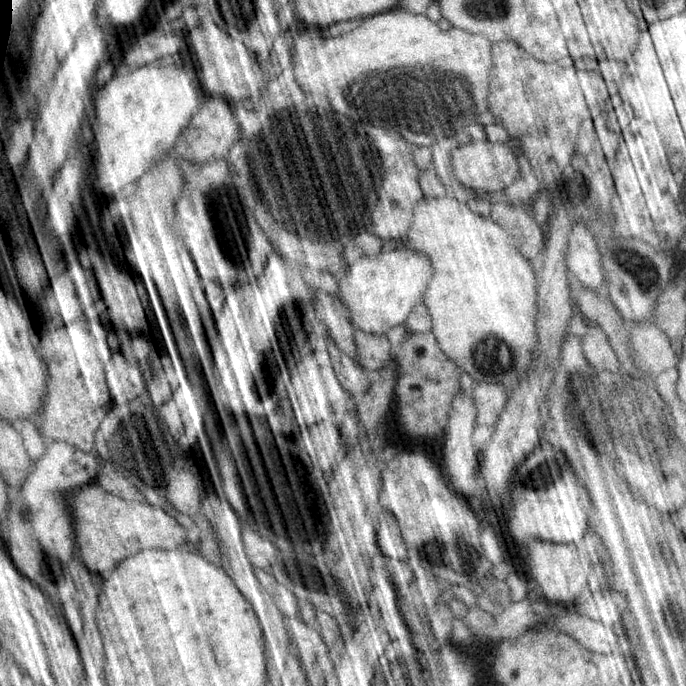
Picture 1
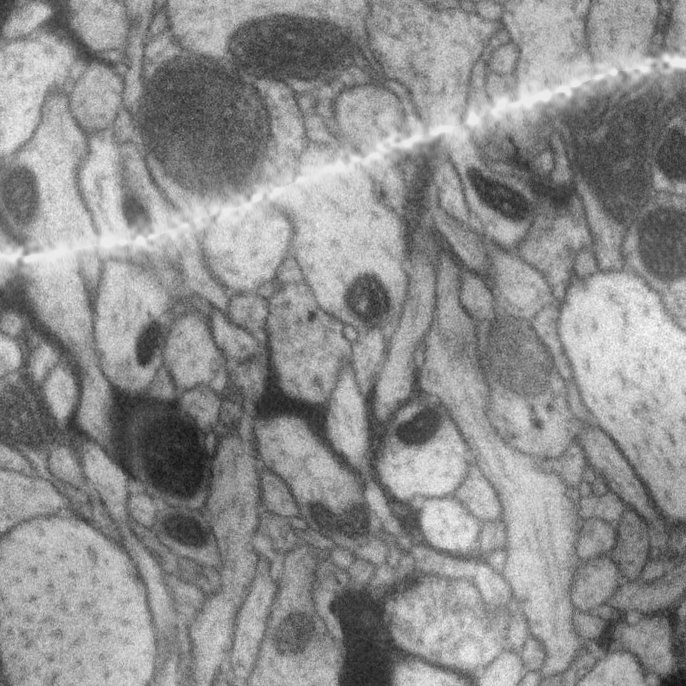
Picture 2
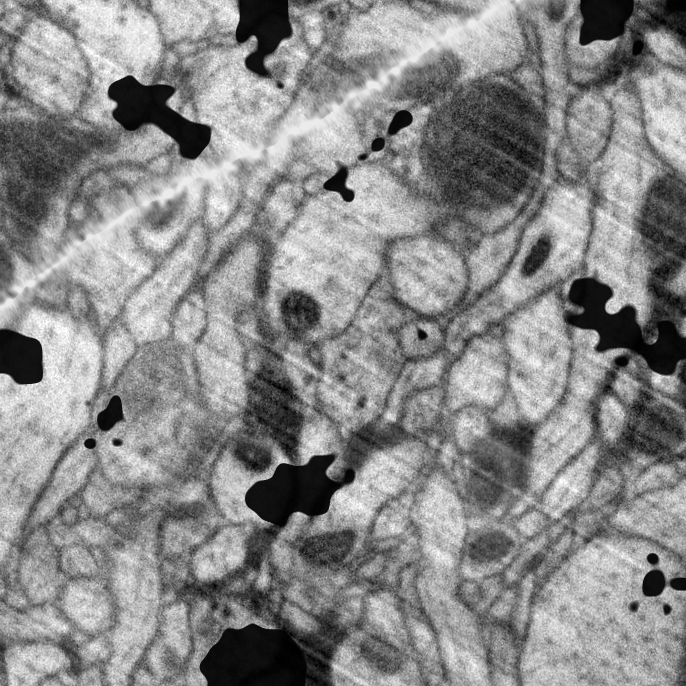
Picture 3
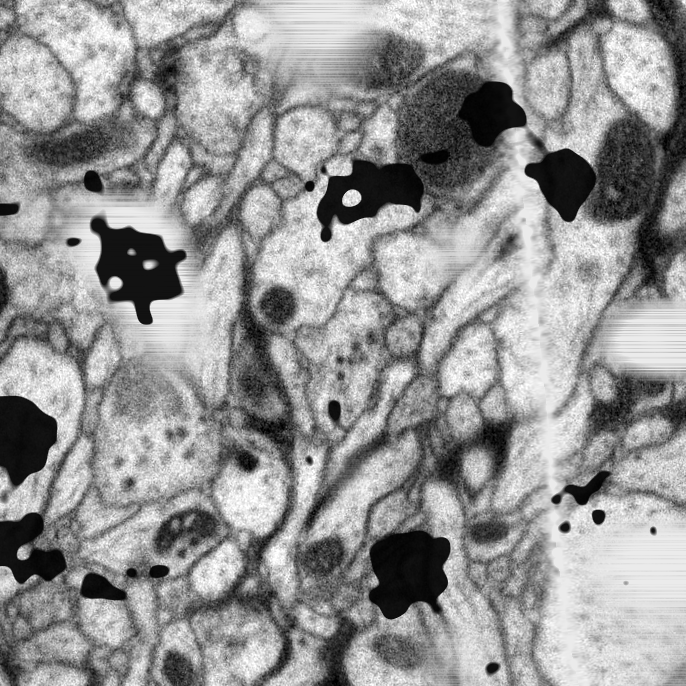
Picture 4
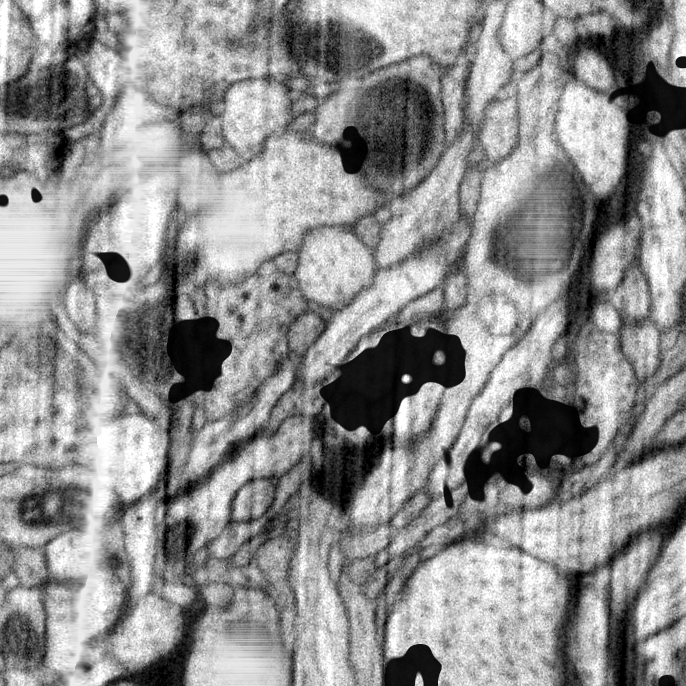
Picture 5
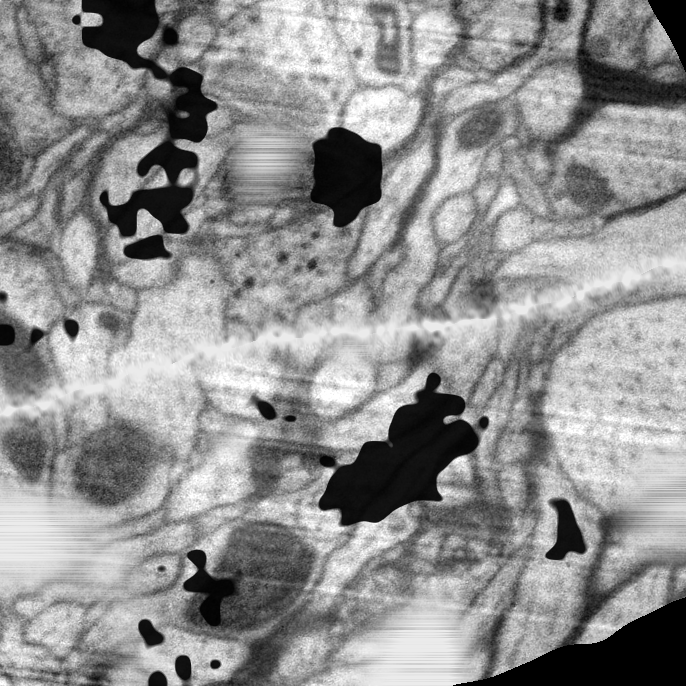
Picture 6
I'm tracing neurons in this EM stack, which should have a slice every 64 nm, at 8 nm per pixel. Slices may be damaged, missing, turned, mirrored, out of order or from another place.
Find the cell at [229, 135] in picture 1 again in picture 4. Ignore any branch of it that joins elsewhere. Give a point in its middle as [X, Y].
[550, 74]

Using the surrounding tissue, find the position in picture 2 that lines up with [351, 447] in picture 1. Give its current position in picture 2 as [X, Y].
[235, 403]

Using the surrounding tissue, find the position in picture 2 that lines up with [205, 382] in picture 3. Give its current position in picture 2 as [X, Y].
[461, 362]

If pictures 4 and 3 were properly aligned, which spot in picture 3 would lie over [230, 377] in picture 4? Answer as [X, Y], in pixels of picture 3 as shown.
[245, 374]

